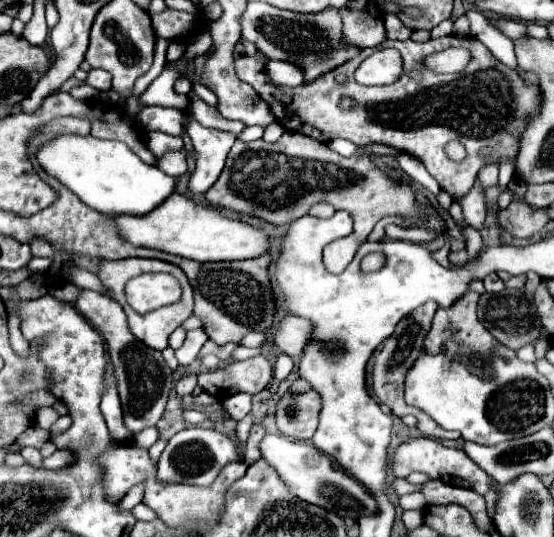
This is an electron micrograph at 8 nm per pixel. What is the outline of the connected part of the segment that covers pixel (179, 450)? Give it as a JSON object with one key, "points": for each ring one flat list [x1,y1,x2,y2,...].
{"points":[[188,427,184,431,178,431,168,441,158,463,158,481,208,487,218,477,218,473,234,461,242,461,242,453,230,437,206,427]]}

